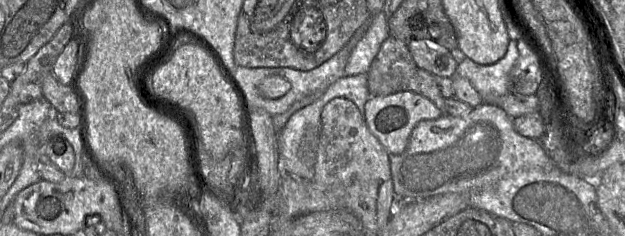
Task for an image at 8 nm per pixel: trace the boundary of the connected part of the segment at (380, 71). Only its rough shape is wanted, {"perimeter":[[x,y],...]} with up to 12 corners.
{"perimeter":[[389,36],[367,73],[370,95],[406,89],[417,68],[408,45]]}

